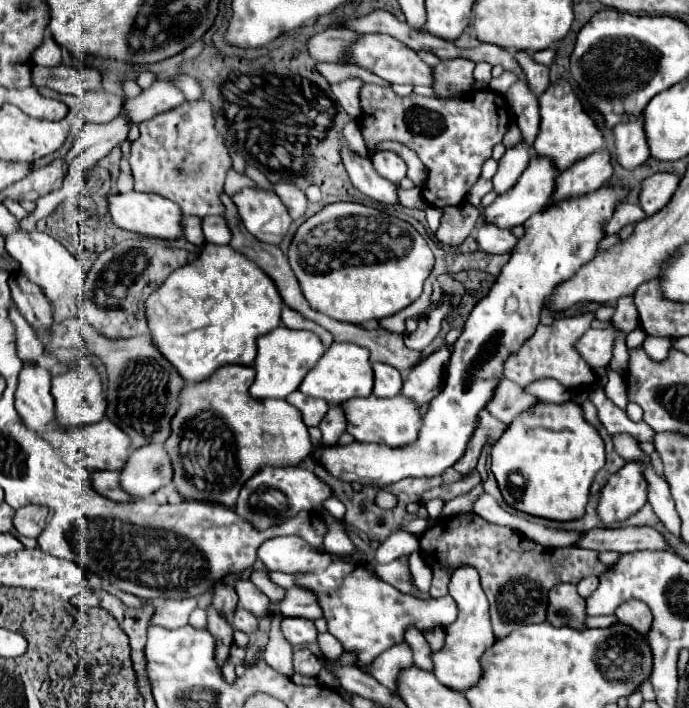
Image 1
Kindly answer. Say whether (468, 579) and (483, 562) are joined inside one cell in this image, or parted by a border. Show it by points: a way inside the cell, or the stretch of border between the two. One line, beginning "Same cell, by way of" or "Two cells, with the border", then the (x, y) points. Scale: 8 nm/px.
Two cells, with the border (448, 595), (451, 575), (455, 569), (459, 568), (459, 565), (470, 565), (478, 570), (482, 590), (489, 602), (489, 617), (497, 639)

